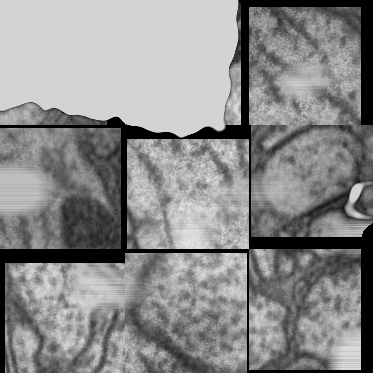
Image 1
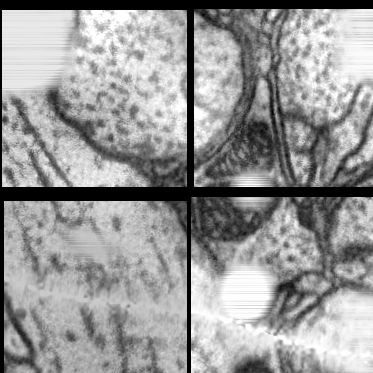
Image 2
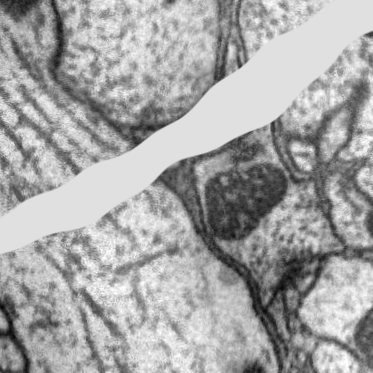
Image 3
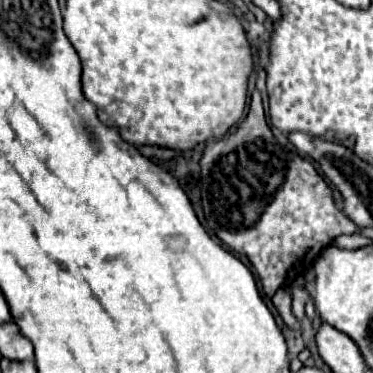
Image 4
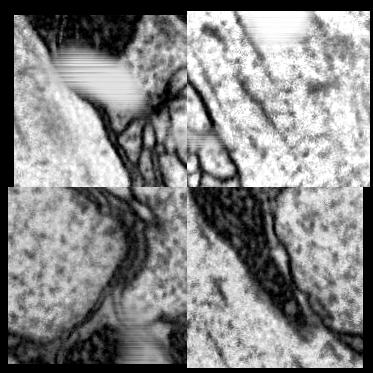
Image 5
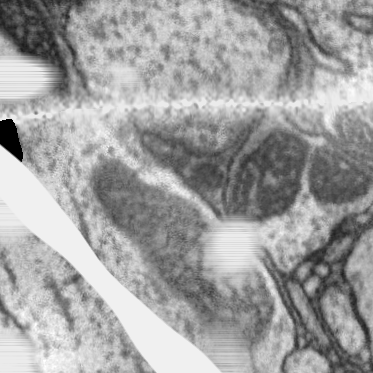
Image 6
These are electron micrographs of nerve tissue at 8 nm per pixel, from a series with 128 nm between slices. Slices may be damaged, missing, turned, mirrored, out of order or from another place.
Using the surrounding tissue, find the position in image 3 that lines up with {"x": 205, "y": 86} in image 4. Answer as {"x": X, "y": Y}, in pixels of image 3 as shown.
{"x": 188, "y": 62}

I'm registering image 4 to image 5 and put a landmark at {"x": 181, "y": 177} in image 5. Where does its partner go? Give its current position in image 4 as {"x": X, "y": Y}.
{"x": 330, "y": 337}

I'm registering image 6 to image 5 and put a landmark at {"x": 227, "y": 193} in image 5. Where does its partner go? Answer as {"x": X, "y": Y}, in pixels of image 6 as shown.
{"x": 16, "y": 0}

